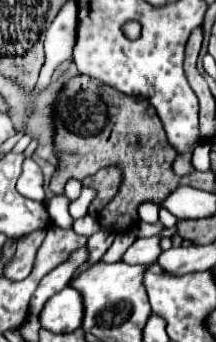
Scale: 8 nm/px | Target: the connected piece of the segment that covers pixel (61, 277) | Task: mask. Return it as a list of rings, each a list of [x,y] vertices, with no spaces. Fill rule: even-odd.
[[[83,245],[83,247],[79,247],[79,251],[75,251],[75,255],[71,255],[67,261],[63,261],[59,267],[55,267],[51,273],[47,273],[47,275],[41,279],[37,291],[35,291],[33,299],[31,299],[31,311],[29,311],[31,319],[35,319],[35,315],[41,313],[45,301],[47,301],[51,295],[55,295],[55,293],[59,293],[63,287],[67,287],[67,283],[71,281],[73,273],[75,273],[87,259],[89,259],[89,251],[87,251],[87,245]]]

